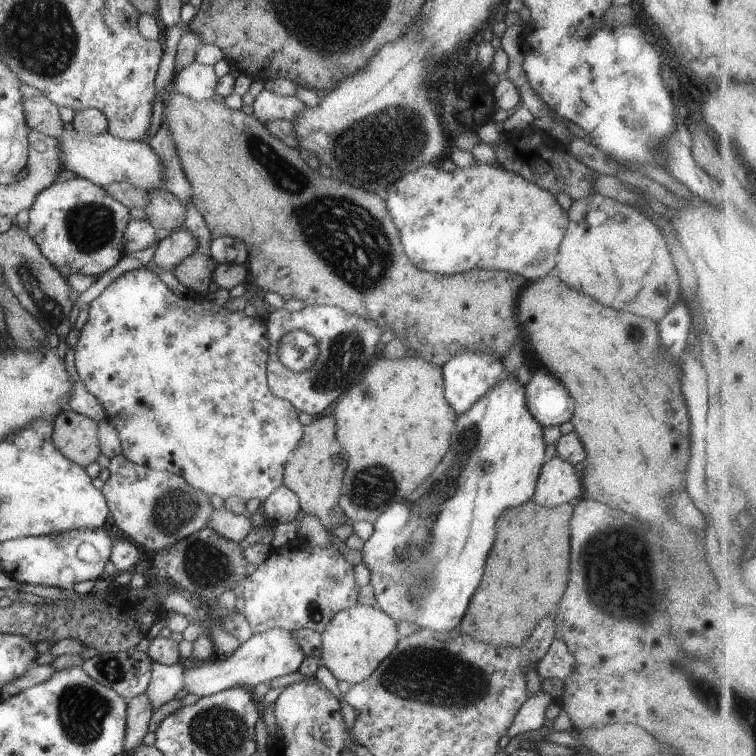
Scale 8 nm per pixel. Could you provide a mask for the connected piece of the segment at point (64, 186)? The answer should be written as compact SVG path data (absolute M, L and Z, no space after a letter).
M82 177L54 183L36 195L36 200L29 210L27 233L40 247L42 254L67 278L71 274L99 276L116 266L123 257L122 239L126 225L130 222L130 211L116 198L112 198L106 188L98 186Z

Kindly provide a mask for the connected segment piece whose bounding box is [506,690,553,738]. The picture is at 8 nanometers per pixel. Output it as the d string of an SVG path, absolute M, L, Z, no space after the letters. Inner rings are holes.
M541 690L526 700L520 711L516 714L512 725L507 730L506 736L513 738L519 734L527 734L530 731L544 729L545 711L553 702L553 696L549 690L542 692Z

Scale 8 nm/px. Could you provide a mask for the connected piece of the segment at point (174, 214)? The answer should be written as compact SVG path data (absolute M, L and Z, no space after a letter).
M166 189L152 190L148 198L148 206L144 208L147 221L154 226L156 230L177 231L185 228L186 208L184 204L170 194Z

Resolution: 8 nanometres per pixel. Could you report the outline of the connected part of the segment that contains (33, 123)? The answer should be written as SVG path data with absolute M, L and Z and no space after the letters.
M47 96L23 97L23 110L26 124L30 129L41 132L42 134L60 138L65 131L64 123L60 117L58 106Z

